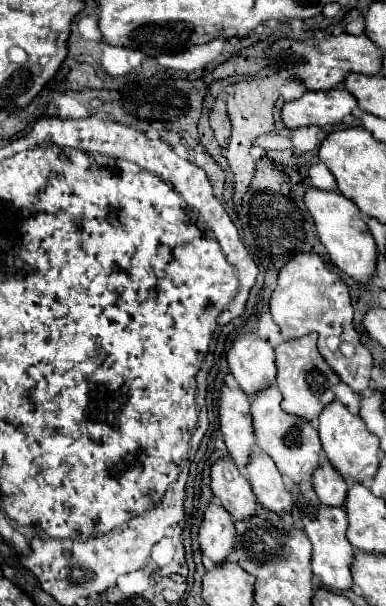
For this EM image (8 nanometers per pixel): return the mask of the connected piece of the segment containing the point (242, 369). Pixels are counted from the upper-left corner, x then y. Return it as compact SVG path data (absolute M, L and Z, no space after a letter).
M255 334L239 336L229 350L227 362L239 388L247 396L255 396L275 384L275 350Z

